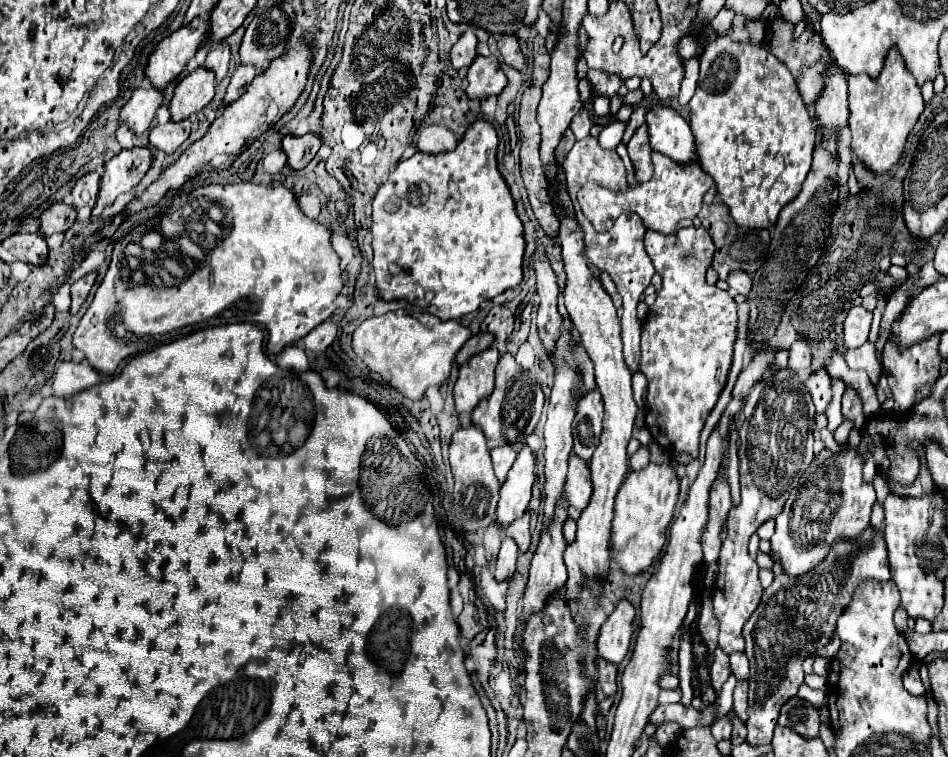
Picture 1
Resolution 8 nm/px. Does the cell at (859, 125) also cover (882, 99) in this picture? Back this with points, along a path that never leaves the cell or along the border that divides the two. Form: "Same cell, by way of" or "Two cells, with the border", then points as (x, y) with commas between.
Same cell, by way of (881, 121)

